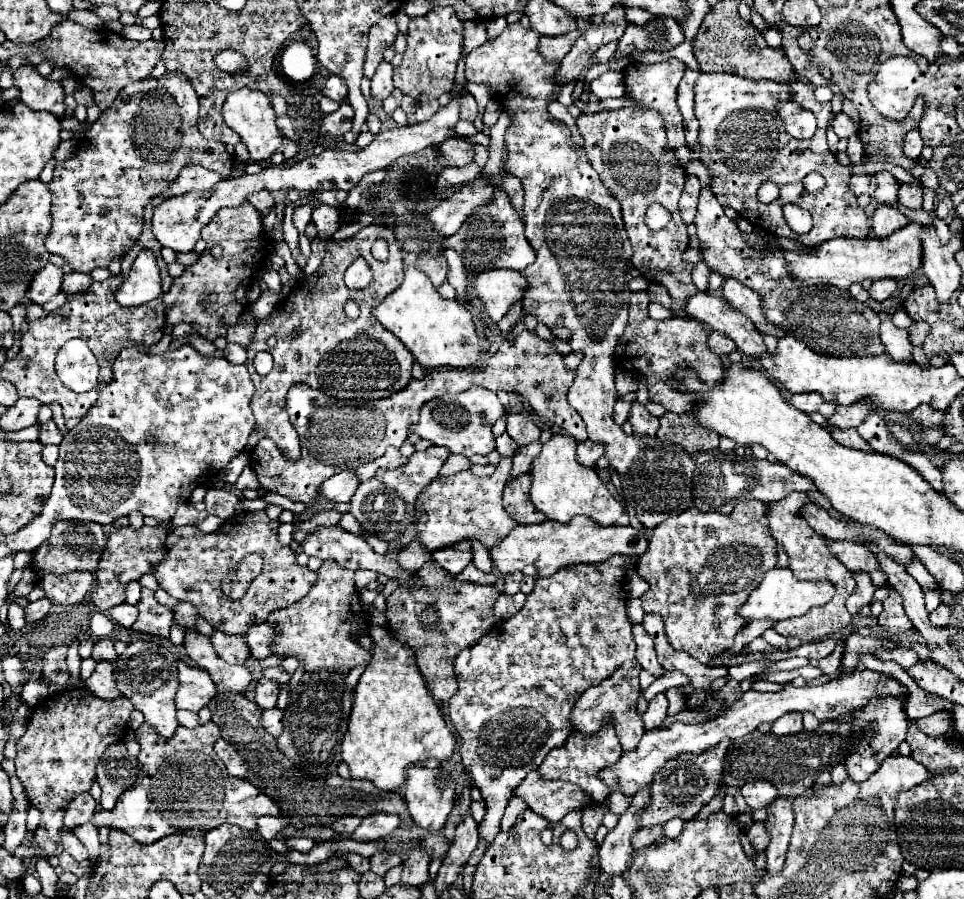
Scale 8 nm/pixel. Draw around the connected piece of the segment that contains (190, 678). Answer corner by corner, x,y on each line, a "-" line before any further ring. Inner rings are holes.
179,664
179,688
175,694
177,708
199,712
215,696
215,684
205,670

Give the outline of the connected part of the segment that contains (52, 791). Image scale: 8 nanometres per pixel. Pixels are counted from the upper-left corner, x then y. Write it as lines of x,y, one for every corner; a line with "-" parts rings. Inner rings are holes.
83,686
65,690
65,694
53,694
33,708
27,730
17,742
15,766
29,802
41,810
42,822
35,832
35,844
47,856
59,852
65,808
75,796
91,788
101,754
109,744
121,740
131,710
129,698
101,700

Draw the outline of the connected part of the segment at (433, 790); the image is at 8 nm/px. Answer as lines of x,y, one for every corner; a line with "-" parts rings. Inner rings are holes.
409,766
403,796
415,824
427,830
443,828
453,808
455,786
455,780
447,778
441,768

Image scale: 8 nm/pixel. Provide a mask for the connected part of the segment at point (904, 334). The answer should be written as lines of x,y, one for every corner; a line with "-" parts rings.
889,318
881,320
881,342
885,352
897,358
897,362
913,362
913,346
909,342
909,332
895,328

